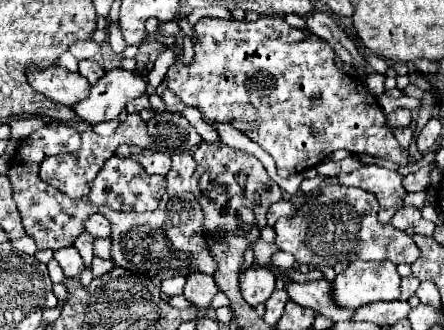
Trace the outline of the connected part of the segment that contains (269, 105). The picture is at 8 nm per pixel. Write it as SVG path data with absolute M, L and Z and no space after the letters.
M204 17L194 29L194 63L184 65L182 55L178 55L178 63L166 73L168 87L186 105L198 107L206 123L230 123L256 141L276 161L280 177L302 173L328 159L336 149L384 157L402 167L416 163L410 159L408 149L402 149L394 133L386 127L386 115L378 99L360 79L350 77L336 65L336 55L328 41L290 27L282 17L260 17L256 23Z

